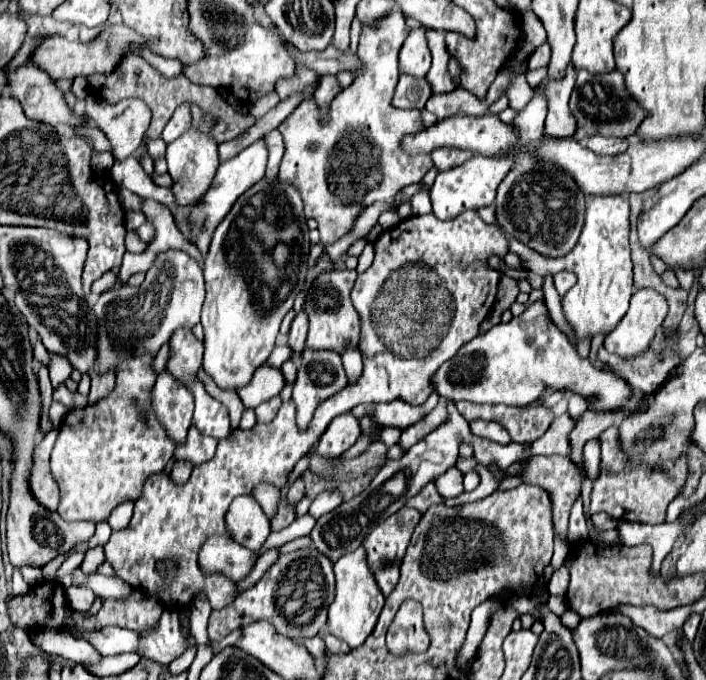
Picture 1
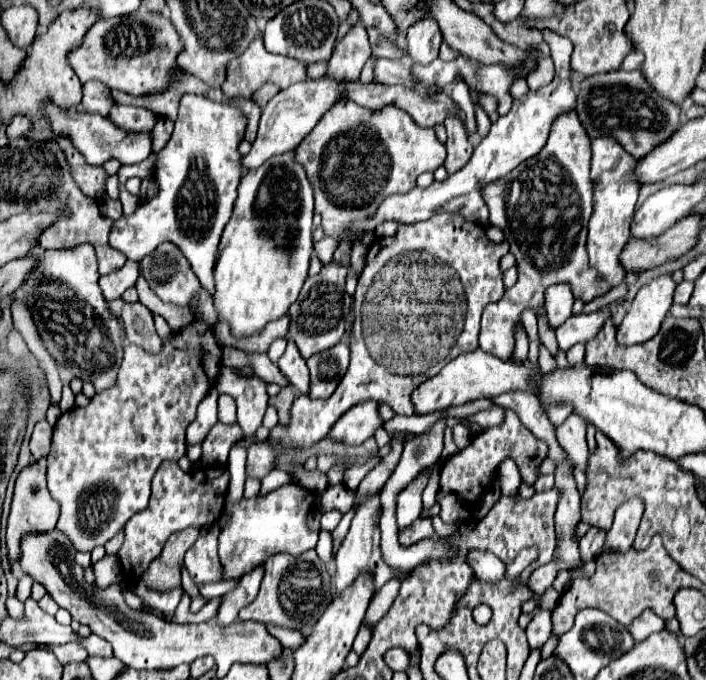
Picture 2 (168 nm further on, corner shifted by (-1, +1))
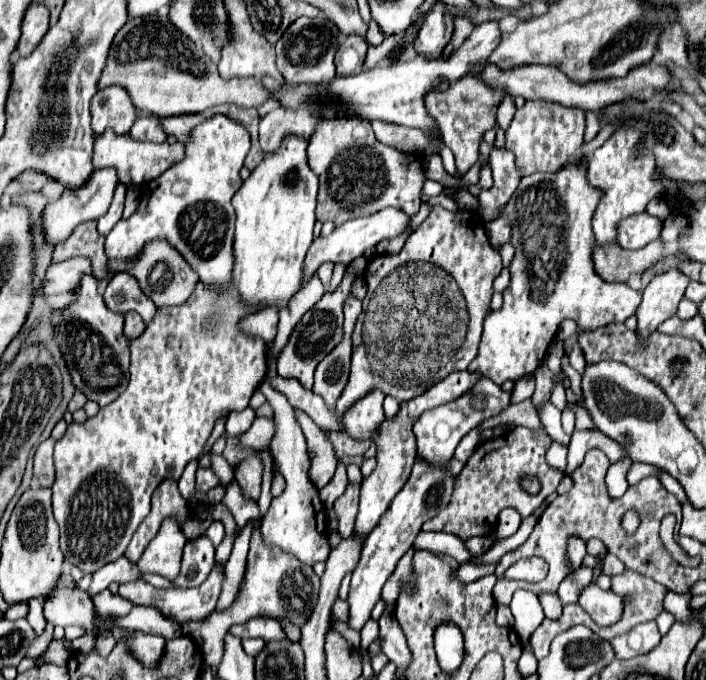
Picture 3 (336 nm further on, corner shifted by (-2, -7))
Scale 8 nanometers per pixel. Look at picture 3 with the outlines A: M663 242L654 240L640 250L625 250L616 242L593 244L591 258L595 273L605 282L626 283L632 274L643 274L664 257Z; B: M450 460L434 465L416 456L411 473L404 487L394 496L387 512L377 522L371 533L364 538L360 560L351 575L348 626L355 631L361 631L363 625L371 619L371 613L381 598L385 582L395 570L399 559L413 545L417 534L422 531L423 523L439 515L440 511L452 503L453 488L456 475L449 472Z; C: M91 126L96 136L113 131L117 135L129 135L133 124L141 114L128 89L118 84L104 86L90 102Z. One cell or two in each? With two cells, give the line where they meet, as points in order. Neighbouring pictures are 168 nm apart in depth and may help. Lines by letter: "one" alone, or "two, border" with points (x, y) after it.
A: one
B: one
C: one

